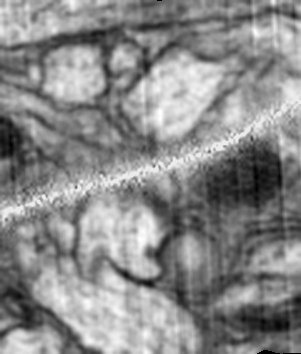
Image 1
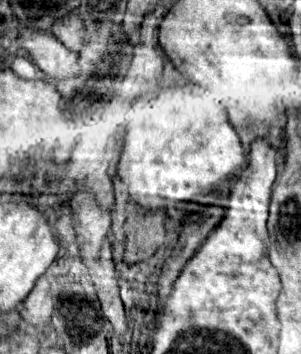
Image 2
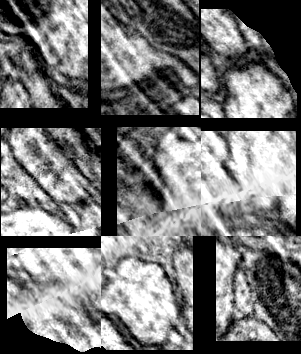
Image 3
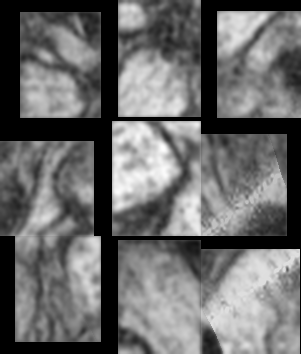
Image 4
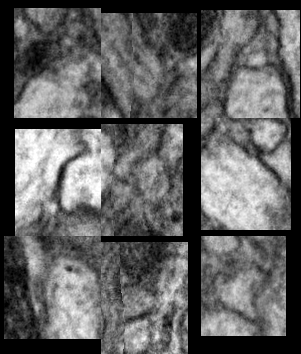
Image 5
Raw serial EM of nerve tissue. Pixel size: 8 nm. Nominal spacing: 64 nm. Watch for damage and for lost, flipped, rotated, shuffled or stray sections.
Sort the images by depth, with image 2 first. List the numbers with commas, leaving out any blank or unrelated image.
2, 4, 3, 5, 1

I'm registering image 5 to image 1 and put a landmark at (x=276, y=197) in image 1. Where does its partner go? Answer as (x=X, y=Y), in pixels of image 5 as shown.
(x=117, y=316)

